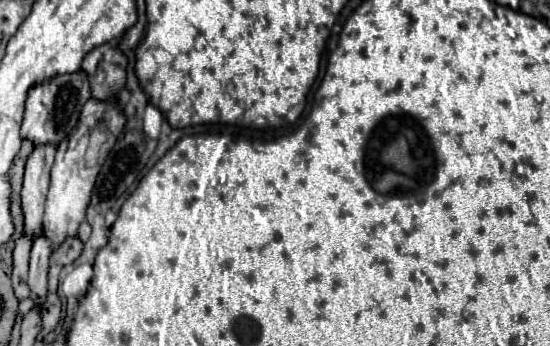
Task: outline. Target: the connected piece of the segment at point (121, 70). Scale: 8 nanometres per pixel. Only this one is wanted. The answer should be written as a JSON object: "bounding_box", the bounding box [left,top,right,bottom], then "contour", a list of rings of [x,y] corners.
{"bounding_box":[81,43,127,99],"contour":[[[111,43],[99,45],[89,51],[81,63],[81,69],[89,77],[93,99],[115,99],[125,85],[127,57]]]}

